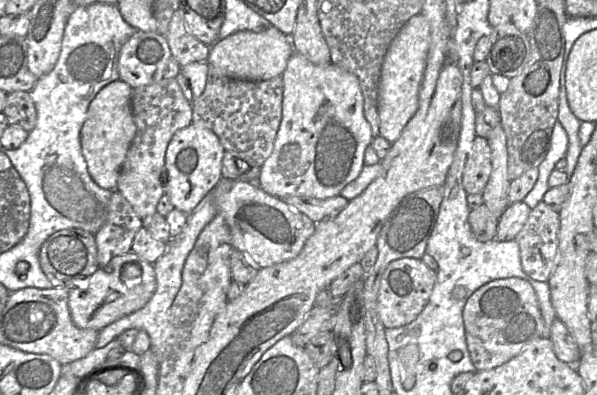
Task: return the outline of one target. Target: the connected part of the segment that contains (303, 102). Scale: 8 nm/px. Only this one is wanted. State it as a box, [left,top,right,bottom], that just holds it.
[257,52,373,199]

